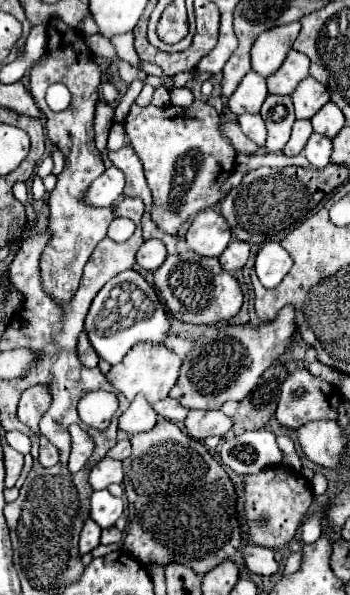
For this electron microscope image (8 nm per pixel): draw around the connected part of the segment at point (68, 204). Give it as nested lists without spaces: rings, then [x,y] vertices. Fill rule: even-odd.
[[[60,17],[50,19],[46,33],[48,33],[46,53],[42,55],[38,65],[34,65],[30,71],[30,93],[46,117],[46,131],[48,131],[50,141],[66,155],[66,167],[58,175],[58,185],[50,193],[50,199],[48,199],[48,205],[52,205],[50,207],[50,225],[48,225],[52,239],[42,253],[40,273],[42,273],[42,285],[44,285],[46,293],[50,293],[50,297],[54,297],[58,303],[66,303],[66,301],[70,301],[70,297],[78,289],[84,265],[90,259],[98,241],[102,241],[106,237],[108,225],[112,223],[114,217],[112,217],[110,207],[91,207],[86,205],[82,199],[86,189],[90,187],[90,183],[104,173],[104,163],[102,163],[100,151],[94,145],[94,129],[92,129],[94,107],[100,99],[98,89],[102,83],[102,67],[94,61],[92,51],[88,49],[80,31],[62,23]],[[56,81],[66,83],[68,89],[72,91],[72,103],[62,113],[50,111],[44,101],[44,93],[46,93],[48,85],[52,85]]]

